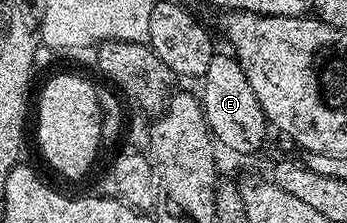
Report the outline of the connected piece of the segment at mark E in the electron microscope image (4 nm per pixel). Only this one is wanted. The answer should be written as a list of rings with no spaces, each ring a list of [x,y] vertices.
[[[229,53],[226,55],[214,54],[211,65],[207,65],[207,73],[203,77],[204,83],[205,88],[199,91],[199,98],[214,140],[220,146],[222,143],[227,150],[234,151],[237,155],[255,154],[265,139],[267,120],[255,97],[255,89],[251,89],[236,58]]]

